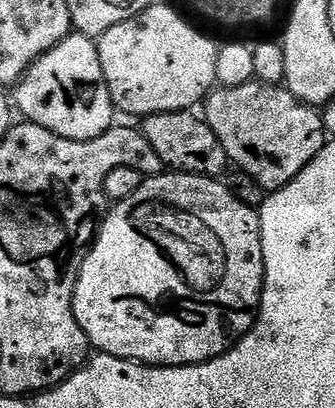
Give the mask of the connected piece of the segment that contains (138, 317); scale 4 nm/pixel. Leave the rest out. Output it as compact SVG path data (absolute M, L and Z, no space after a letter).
M163 171L157 177L145 178L136 195L117 202L105 214L93 245L82 257L82 269L78 272L74 288L74 318L98 353L107 353L125 361L138 361L141 365L199 365L224 355L254 326L266 278L262 218L257 208L246 206L233 194L229 184L222 183L213 177L201 177L195 173Z

